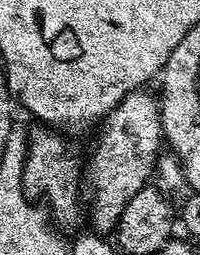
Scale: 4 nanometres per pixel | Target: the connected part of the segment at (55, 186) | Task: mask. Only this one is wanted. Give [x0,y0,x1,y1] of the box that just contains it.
[22,126,82,225]

